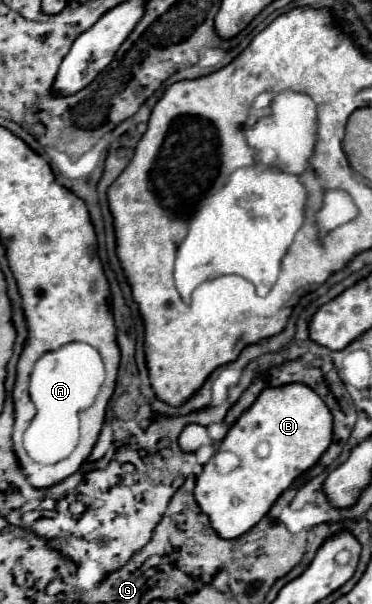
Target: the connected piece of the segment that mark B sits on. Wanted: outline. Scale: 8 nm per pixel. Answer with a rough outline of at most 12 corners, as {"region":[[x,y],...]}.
{"region":[[303,383],[263,389],[203,465],[195,499],[237,539],[327,451],[333,417]]}

